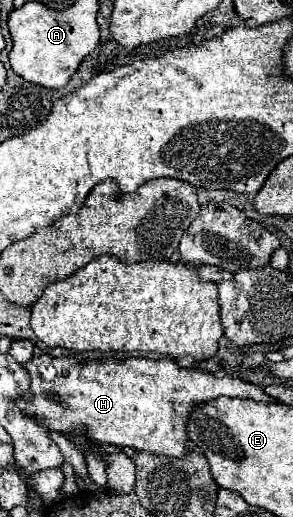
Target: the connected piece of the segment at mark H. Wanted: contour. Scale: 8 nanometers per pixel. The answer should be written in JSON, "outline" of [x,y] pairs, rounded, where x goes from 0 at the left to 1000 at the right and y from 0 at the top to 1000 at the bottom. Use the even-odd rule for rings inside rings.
{"outline":[[[130,689],[109,692],[89,704],[89,716],[109,731],[109,762],[116,770],[102,778],[61,774],[55,781],[68,793],[82,793],[102,805],[123,805],[130,812],[150,812],[171,832],[205,839],[239,836],[287,836],[314,851],[341,859],[389,859],[410,867],[464,867],[519,878],[553,878],[573,886],[628,886],[642,878],[642,809],[655,793],[683,781],[710,781],[730,770],[751,766],[819,766],[853,770],[874,778],[935,778],[887,743],[840,739],[826,731],[785,731],[785,727],[730,727],[717,720],[662,716],[662,712],[621,712],[608,700],[587,696],[505,696],[505,692],[437,692],[437,696],[348,696],[348,700],[300,700],[273,712],[273,700],[259,692],[177,692],[177,689]],[[164,758],[184,758],[198,766],[198,778],[164,770]]]}

